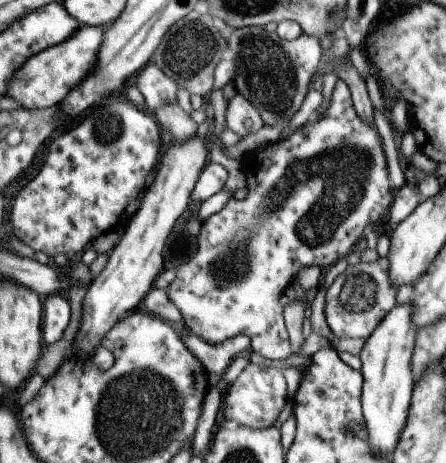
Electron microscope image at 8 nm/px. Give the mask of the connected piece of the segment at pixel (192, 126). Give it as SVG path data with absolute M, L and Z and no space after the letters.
M179 103L159 107L152 112L155 113L155 117L159 117L159 124L170 132L175 142L185 143L191 137L197 137L199 125Z

